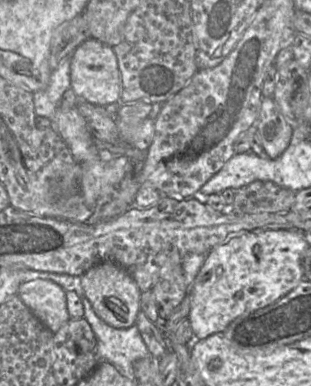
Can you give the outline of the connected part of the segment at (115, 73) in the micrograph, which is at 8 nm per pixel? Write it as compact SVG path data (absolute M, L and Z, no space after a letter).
M89 38L73 52L71 62L71 89L78 99L106 107L119 102L122 82L116 54L112 47Z

